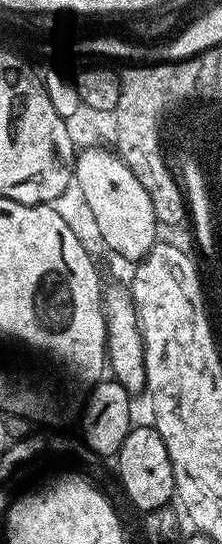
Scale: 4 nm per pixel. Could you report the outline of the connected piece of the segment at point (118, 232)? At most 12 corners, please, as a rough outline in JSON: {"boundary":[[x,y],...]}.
{"boundary":[[85,147],[75,187],[105,249],[139,262],[158,243],[150,194],[115,151]]}

